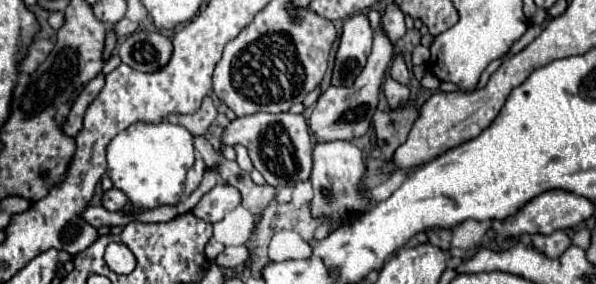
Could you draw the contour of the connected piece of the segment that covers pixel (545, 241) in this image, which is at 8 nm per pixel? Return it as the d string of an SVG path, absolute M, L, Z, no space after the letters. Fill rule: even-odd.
M555 231L551 235L537 233L537 235L531 235L531 241L533 241L533 247L545 253L547 257L559 257L571 245L571 239L567 237L565 231Z

